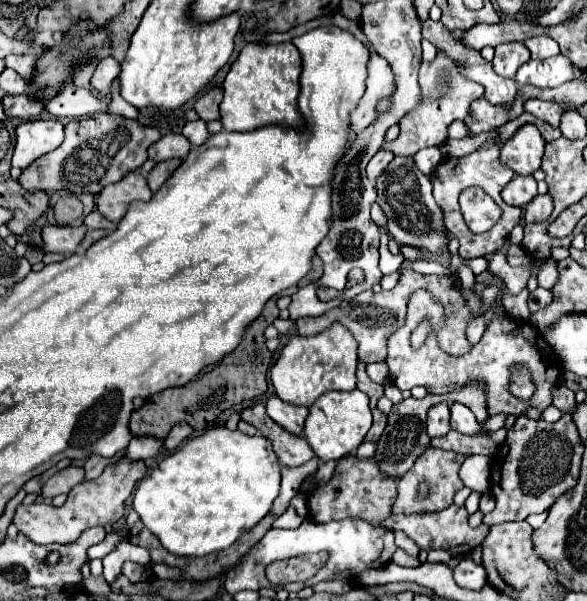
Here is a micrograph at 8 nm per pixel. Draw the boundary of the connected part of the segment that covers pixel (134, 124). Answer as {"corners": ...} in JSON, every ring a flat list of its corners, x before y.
{"corners":[[98,114,90,118,70,120,64,128,66,138,58,150,44,154,20,176,20,184,26,190,70,190,74,194,98,194,106,184,122,180,126,172,138,170,148,154,148,146,160,138,156,126,142,126,138,120,128,120,114,114]]}

